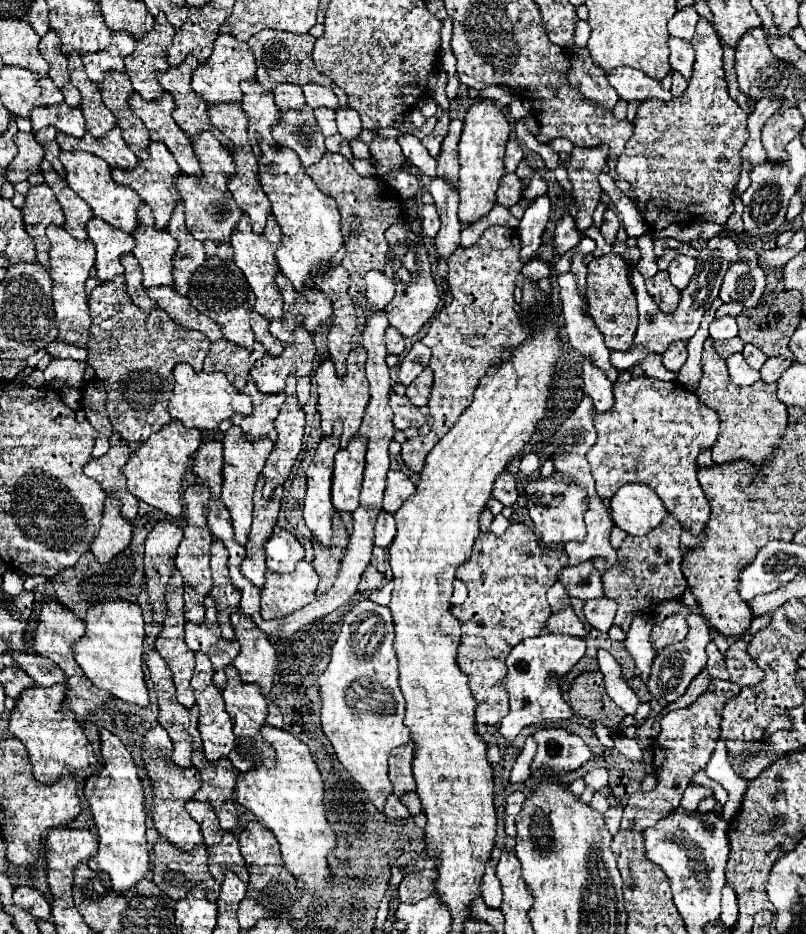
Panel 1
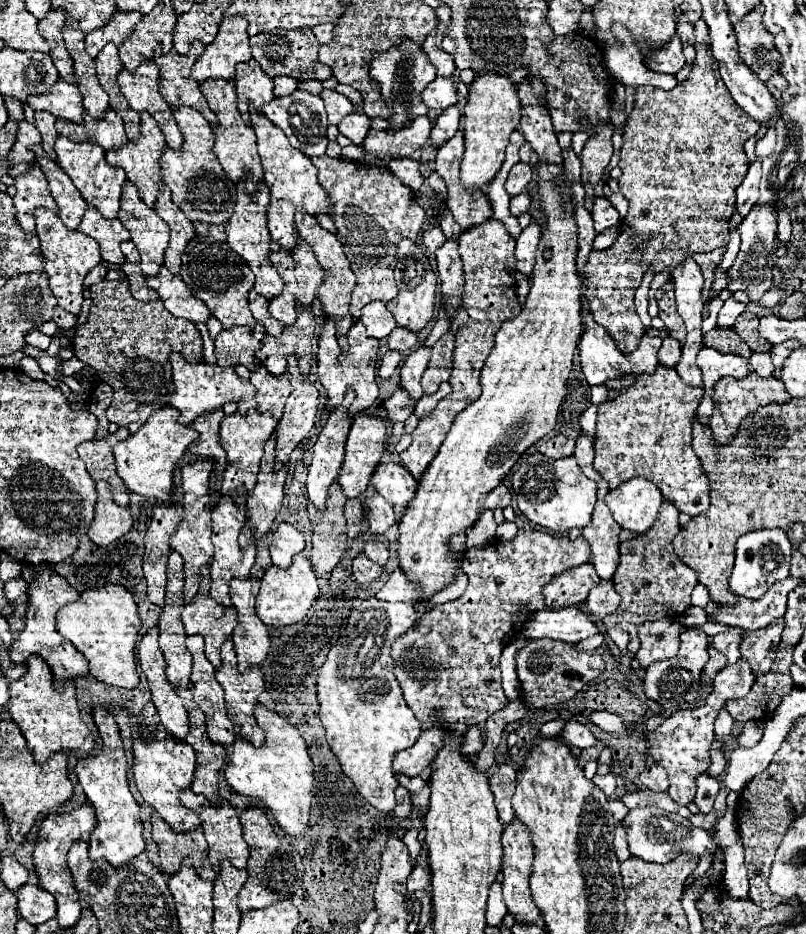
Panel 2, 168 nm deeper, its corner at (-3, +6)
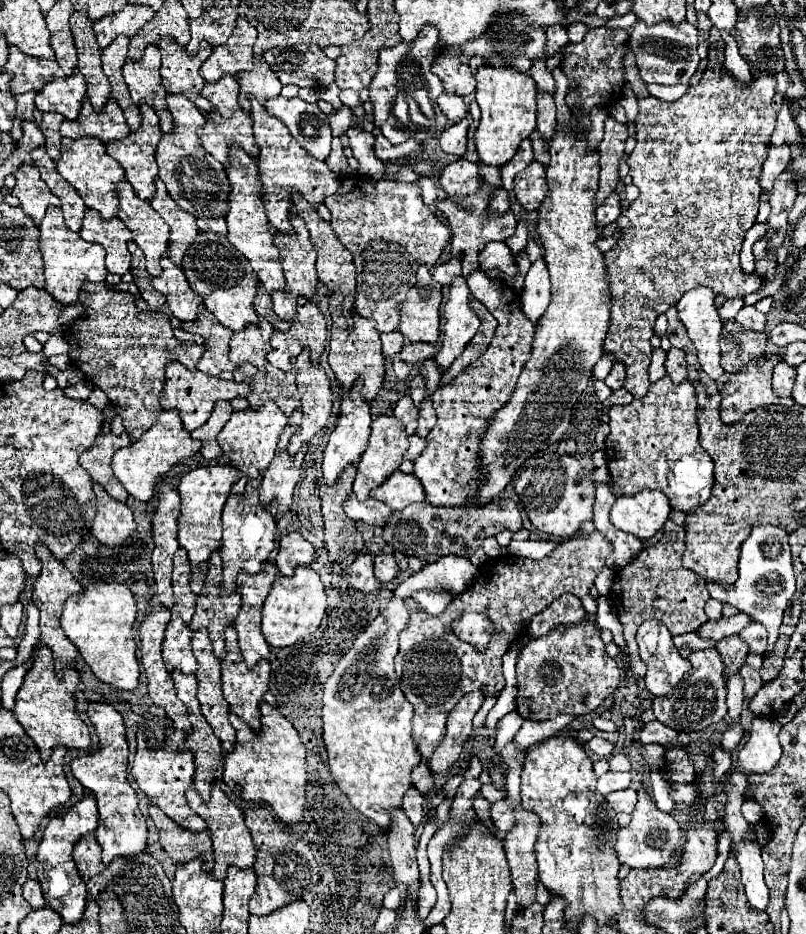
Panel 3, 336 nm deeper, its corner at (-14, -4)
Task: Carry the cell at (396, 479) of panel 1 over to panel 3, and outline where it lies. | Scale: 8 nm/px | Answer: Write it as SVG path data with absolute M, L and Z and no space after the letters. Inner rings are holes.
M394 471L378 489L370 493L370 497L386 503L392 511L402 511L410 503L424 501L424 489L414 475Z

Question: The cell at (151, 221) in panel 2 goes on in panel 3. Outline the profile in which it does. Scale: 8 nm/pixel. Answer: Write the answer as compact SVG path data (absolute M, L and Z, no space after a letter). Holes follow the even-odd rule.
M120 181L116 187L118 195L118 217L132 231L134 243L142 249L146 257L146 269L152 277L162 273L160 259L166 257L170 229L166 221L150 207L148 201L136 197L128 181Z

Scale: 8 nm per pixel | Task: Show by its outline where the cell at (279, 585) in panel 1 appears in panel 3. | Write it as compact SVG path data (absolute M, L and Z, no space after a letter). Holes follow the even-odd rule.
M298 567L292 577L278 577L262 607L262 633L270 647L288 647L298 639L314 633L326 611L324 585L316 571L310 567Z

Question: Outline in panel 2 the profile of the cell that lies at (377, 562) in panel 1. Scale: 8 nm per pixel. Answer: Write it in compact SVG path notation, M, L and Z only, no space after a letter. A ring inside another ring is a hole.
M367 541L363 553L365 553L373 563L377 563L377 565L381 565L381 567L385 567L385 563L387 563L387 559L389 559L389 549L387 549L387 545L385 545L383 541Z

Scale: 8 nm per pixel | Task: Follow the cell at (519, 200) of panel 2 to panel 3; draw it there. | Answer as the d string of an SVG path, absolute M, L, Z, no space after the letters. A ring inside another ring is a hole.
M520 221L516 227L516 233L506 241L506 247L510 247L514 259L518 259L518 255L526 249L526 243L528 243L528 227L524 221Z

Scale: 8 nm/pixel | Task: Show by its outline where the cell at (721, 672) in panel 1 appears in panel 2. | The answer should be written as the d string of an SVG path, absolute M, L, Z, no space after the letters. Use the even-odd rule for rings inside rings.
M731 629L731 631L725 631L725 633L719 633L719 635L711 637L711 645L727 657L727 665L739 661L739 657L741 657L739 655L741 635L743 635L743 629Z

